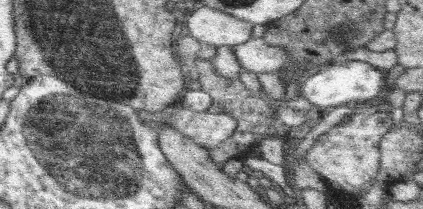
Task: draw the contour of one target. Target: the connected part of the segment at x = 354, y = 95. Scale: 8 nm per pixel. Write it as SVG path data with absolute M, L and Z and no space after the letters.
M344 60L342 63L332 62L325 69L315 70L313 74L299 83L298 95L312 106L328 110L350 102L355 102L360 106L376 98L389 80L389 78L383 78L381 70L366 62Z

